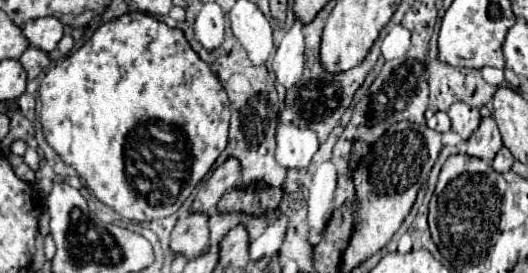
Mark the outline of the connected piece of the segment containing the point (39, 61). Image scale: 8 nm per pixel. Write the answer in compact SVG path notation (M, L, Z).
M27 48L27 50L21 54L19 62L21 62L21 66L23 66L25 72L27 72L27 80L37 78L37 76L51 64L49 54L43 52L43 50L37 50L37 48Z

